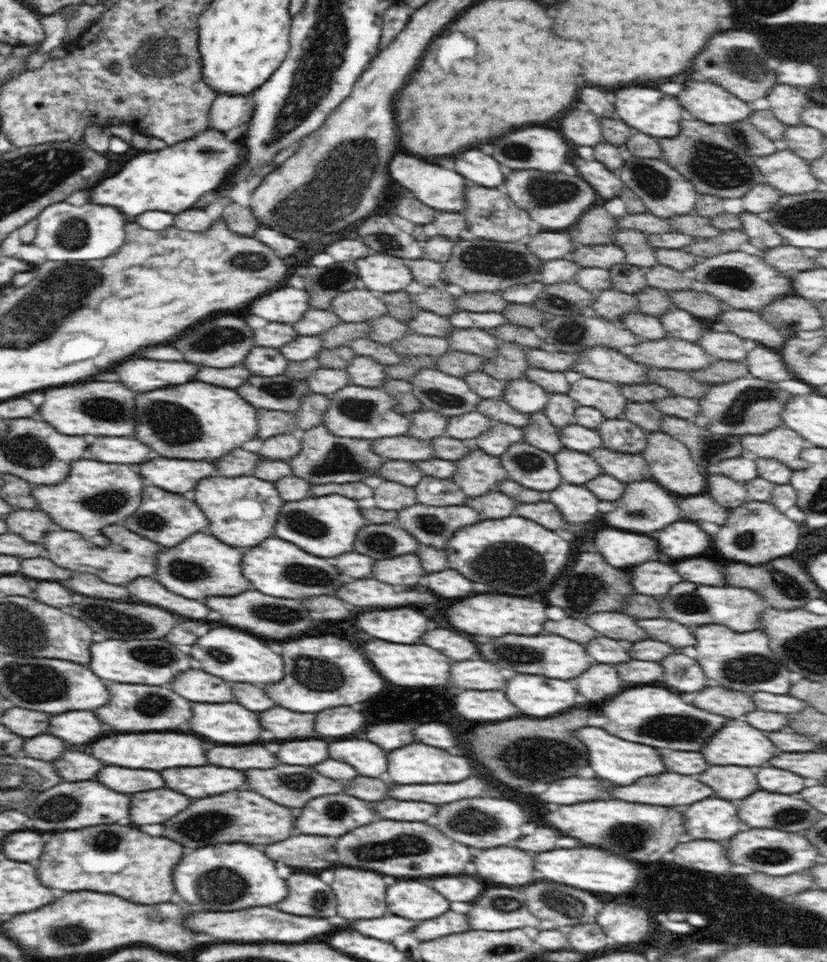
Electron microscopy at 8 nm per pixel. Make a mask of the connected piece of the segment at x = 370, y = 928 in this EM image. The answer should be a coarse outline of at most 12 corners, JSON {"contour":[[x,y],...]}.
{"contour":[[398,916],[352,920],[348,926],[370,938],[390,942],[414,922]]}

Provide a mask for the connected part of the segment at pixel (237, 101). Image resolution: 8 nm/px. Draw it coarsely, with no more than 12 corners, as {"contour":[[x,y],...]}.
{"contour":[[251,95],[218,96],[209,126],[221,133],[248,122]]}

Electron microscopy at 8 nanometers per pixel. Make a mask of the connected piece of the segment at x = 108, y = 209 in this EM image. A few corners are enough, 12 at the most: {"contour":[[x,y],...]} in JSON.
{"contour":[[66,201],[38,214],[50,260],[98,260],[124,244],[126,218]]}

